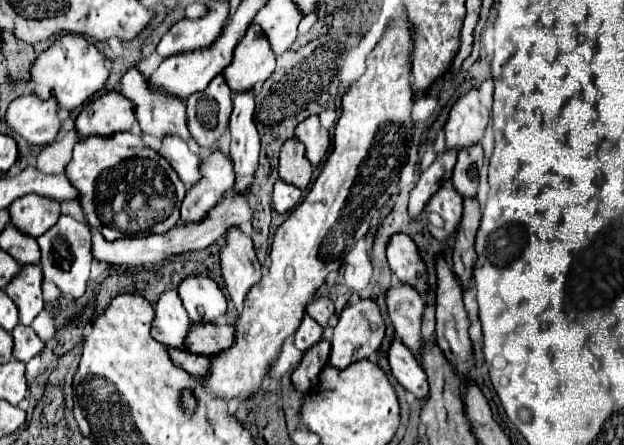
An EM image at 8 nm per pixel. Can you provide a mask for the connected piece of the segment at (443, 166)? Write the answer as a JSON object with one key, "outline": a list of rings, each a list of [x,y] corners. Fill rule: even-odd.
{"outline":[[[447,150],[443,156],[435,158],[435,162],[427,170],[423,170],[423,174],[421,174],[417,186],[411,190],[411,198],[409,198],[409,218],[411,220],[421,218],[423,208],[427,206],[431,196],[441,188],[443,182],[451,180],[455,162],[457,162],[457,154],[453,154],[453,150]]]}

